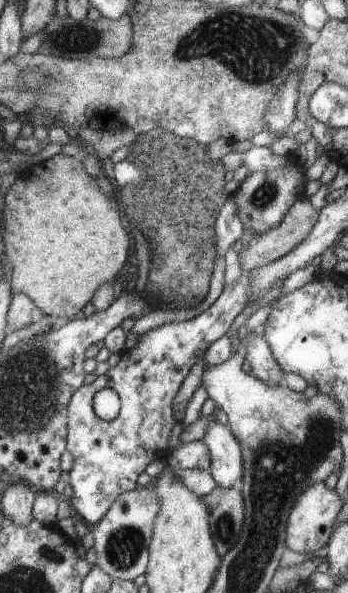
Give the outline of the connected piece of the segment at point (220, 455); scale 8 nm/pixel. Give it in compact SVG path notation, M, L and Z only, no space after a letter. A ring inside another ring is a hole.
M212 421L205 426L201 441L210 455L207 470L213 481L219 487L230 488L243 472L243 456L236 438L227 425Z

